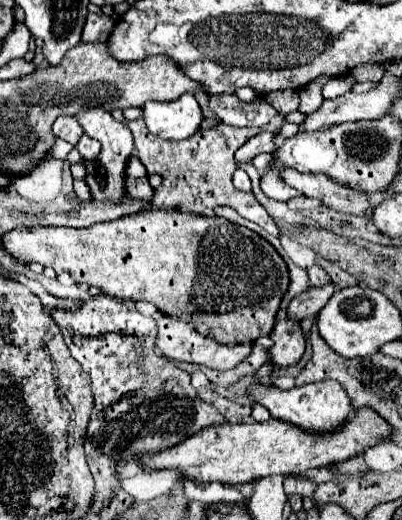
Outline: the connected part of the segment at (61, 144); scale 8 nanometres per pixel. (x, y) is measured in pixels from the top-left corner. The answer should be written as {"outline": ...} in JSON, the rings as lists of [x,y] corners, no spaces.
{"outline":[[[57,139],[57,143],[53,145],[53,149],[51,149],[51,153],[49,153],[49,157],[47,159],[67,159],[67,153],[73,149],[73,145],[69,145],[67,141],[63,141],[63,139]]]}

